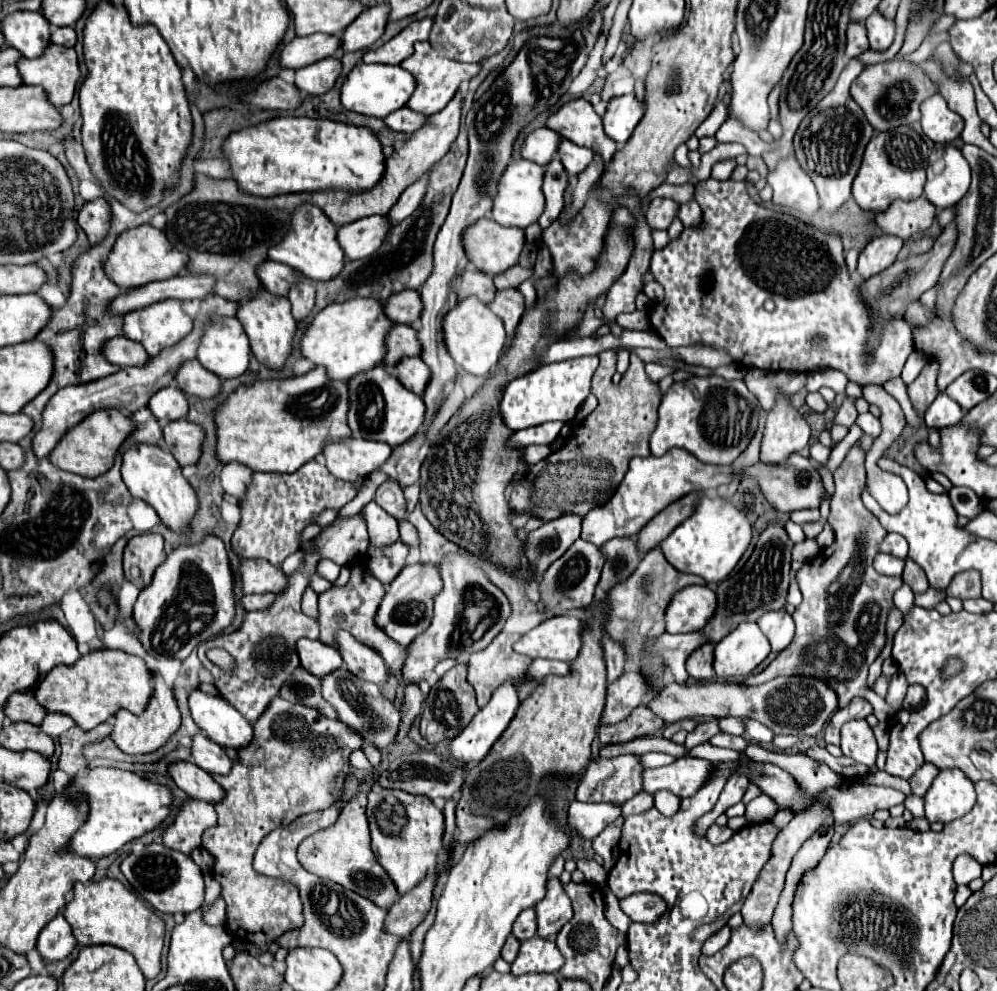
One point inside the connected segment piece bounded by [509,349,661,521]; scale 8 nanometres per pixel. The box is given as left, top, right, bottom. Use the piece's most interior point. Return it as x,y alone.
585,473

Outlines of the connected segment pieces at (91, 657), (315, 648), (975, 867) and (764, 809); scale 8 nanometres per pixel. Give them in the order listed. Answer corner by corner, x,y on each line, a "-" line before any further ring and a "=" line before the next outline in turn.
95,649
81,655
73,665
55,665
33,691
45,711
69,715
81,729
93,729
117,713
119,707
141,713
151,695
151,671
147,663
121,649
=
299,639
297,641
297,655
299,655
301,667
319,679
325,677
327,673
331,673
331,669
339,669
343,665
339,651
331,645
321,643
321,641
=
959,855
953,861
953,877
957,885
967,885
969,881
981,877
981,863
975,861
971,855
=
763,793
763,795
759,795
757,799
753,799
747,805
747,809
745,809
747,823
763,823
763,821
769,821
777,813
777,809
779,809
779,805
771,797
765,797
765,793

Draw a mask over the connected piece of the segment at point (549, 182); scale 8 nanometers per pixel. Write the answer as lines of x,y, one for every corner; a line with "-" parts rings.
553,157
545,165
545,177
543,177
543,195
545,195
545,209
539,217
539,225
547,227
551,225
559,213
563,211
563,191
567,187
567,173
559,161
559,157

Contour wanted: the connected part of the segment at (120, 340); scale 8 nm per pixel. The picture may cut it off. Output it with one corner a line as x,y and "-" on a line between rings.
113,337
107,339
101,347
101,353
105,355
105,359
113,365
125,367
125,365
143,365
143,361
149,359
147,351
143,349
143,345
139,345
137,341
131,341
127,337

